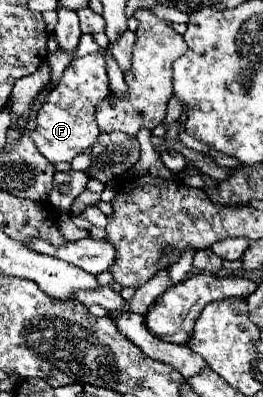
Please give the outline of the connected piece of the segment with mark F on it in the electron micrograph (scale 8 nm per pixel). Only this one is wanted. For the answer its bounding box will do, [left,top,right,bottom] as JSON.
[30,55,112,161]

